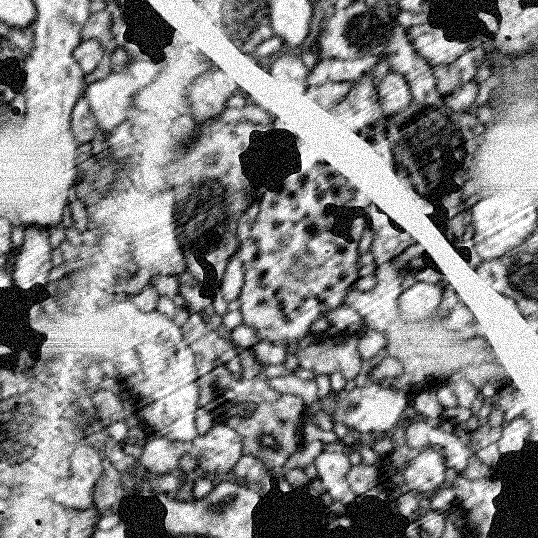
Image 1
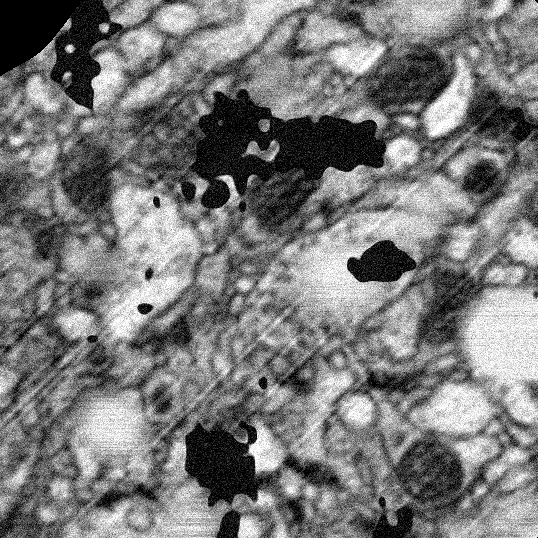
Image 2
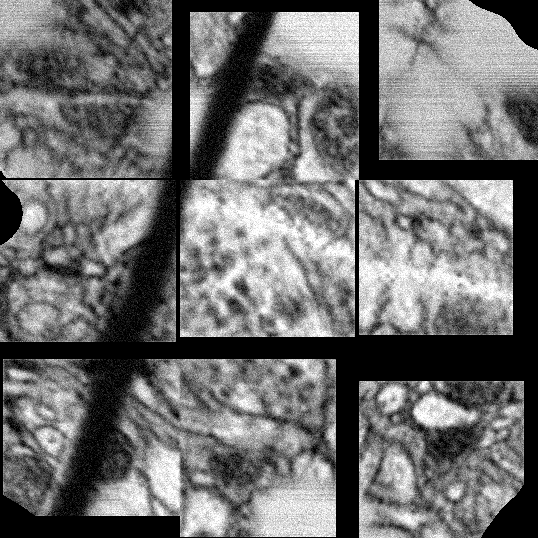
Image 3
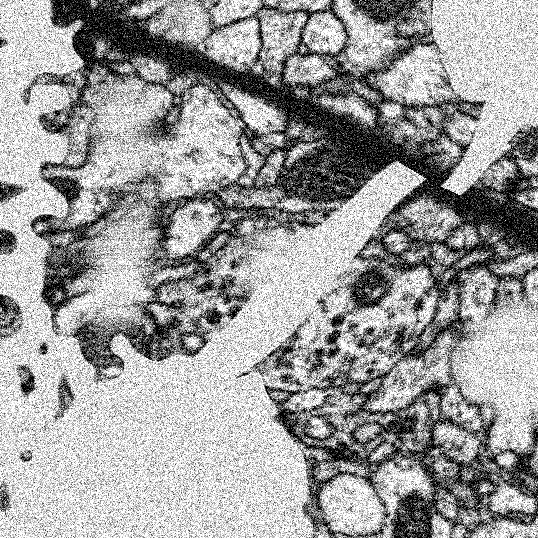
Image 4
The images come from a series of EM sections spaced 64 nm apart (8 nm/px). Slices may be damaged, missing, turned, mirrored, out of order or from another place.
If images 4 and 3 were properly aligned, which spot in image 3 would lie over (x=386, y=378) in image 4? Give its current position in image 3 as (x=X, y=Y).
(x=238, y=415)

